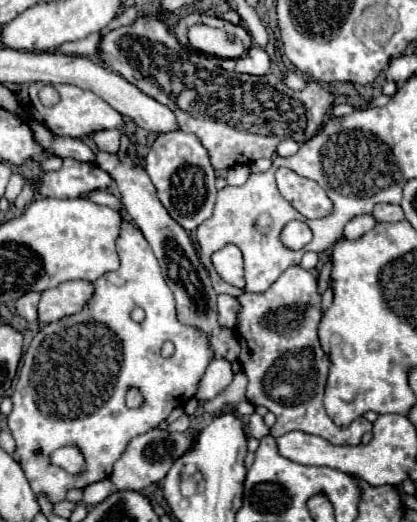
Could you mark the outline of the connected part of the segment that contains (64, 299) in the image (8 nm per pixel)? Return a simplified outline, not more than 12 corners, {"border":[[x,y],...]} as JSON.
{"border":[[85,280],[63,282],[41,294],[39,322],[79,312],[93,296]]}

